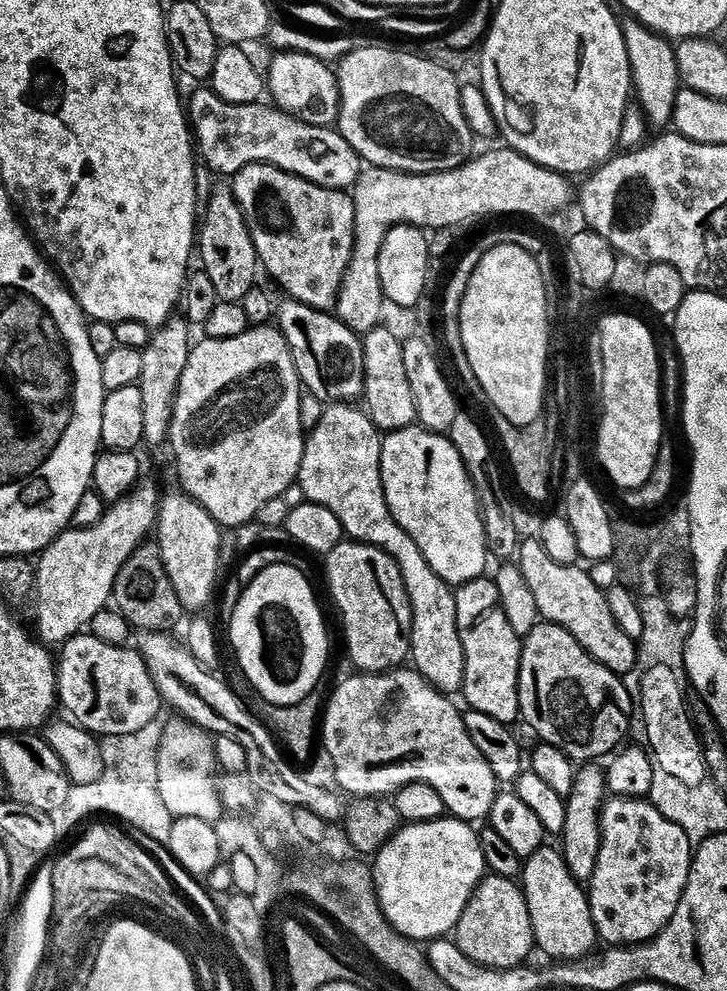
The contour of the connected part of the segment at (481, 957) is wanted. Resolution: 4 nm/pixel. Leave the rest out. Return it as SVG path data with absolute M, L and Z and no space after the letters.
M485 875L460 915L454 939L462 954L483 968L521 967L536 948L523 887L504 876Z

